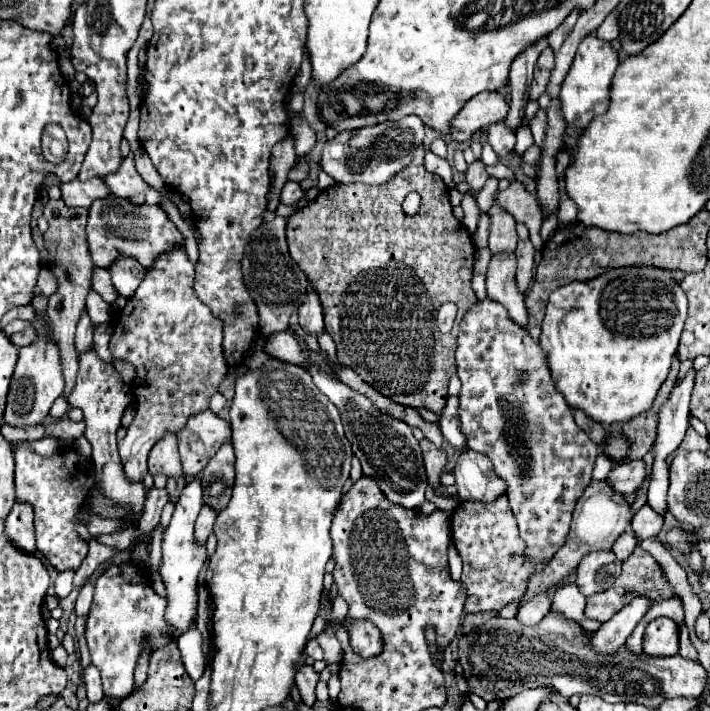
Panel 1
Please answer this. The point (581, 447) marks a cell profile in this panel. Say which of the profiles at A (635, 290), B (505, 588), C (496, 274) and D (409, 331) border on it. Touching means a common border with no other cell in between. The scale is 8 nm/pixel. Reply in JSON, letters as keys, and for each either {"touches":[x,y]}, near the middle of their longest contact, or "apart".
{"A":{"touches":[551,376]},"B":{"touches":[519,532]},"C":{"touches":[506,313]},"D":{"touches":[454,354]}}

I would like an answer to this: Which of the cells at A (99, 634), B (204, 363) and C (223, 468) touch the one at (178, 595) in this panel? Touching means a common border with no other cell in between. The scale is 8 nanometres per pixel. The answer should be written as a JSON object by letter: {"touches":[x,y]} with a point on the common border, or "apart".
{"A":{"touches":[168,620]},"B":"apart","C":{"touches":[202,490]}}

